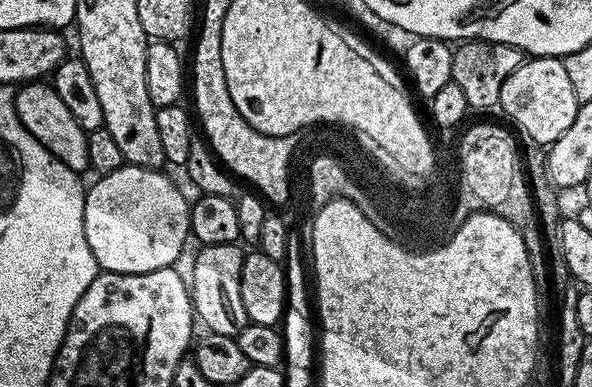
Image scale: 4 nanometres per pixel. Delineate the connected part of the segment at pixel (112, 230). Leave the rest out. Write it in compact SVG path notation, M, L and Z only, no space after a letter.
M125 164L122 168L118 168L114 172L105 174L95 179L93 186L87 187L84 196L84 227L86 228L86 244L90 244L90 252L94 252L94 260L97 267L101 271L109 274L141 274L142 272L154 272L158 268L166 268L167 266L175 267L176 261L180 258L180 253L184 250L184 245L190 242L190 209L189 199L184 199L184 194L164 175L160 170L147 170L141 166L130 166Z

